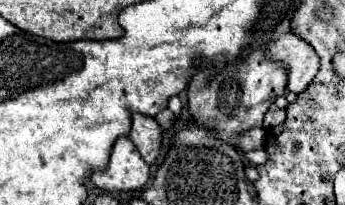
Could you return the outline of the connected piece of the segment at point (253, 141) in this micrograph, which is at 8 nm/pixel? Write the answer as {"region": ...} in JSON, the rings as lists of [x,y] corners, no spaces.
{"region":[[[255,128],[255,130],[245,132],[243,136],[239,136],[239,146],[241,146],[243,152],[263,148],[265,146],[265,130],[263,128]]]}

